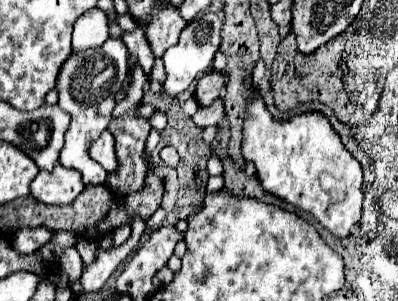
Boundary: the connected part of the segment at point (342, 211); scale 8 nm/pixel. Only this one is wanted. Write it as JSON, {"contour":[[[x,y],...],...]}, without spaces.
{"contour":[[[246,78],[246,114],[244,114],[244,140],[242,154],[254,162],[256,176],[264,190],[294,204],[296,208],[312,214],[336,238],[346,238],[350,228],[362,216],[362,166],[344,148],[340,136],[330,126],[328,118],[320,112],[298,114],[290,120],[274,118],[258,90]]]}

